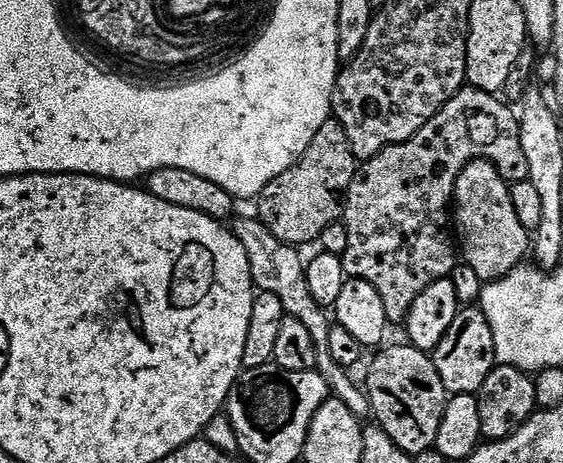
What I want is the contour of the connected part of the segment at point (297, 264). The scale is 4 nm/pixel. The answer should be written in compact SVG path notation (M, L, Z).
M259 219L240 220L234 225L234 231L248 255L253 285L259 291L274 294L274 298L282 302L285 313L302 322L306 329L310 330L313 342L320 340L320 344L324 344L324 321L330 316L318 302L314 302L310 286L306 286L305 257L300 257L296 253L299 251L293 245L282 243Z

